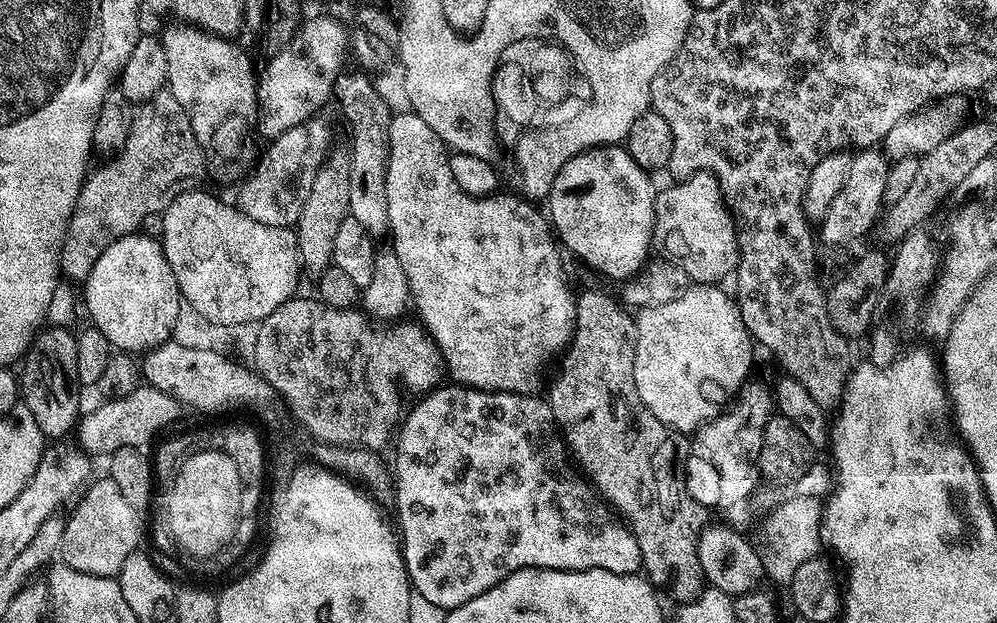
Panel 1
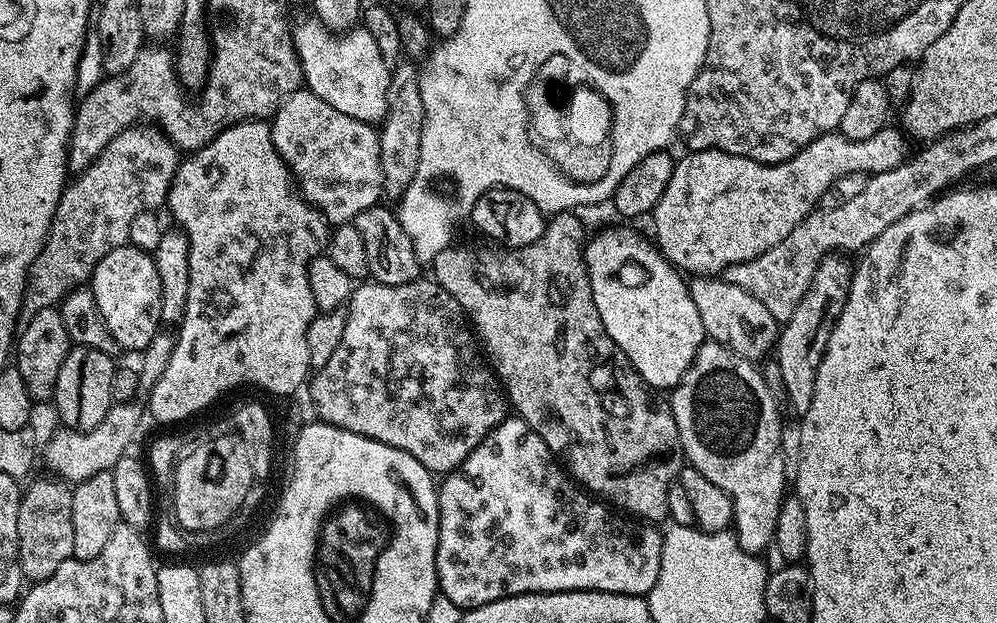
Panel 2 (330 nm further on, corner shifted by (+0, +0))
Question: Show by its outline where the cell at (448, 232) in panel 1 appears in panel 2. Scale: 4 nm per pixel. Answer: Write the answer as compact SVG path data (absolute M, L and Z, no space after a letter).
M315 18L295 21L292 45L300 59L307 91L318 94L322 102L330 102L334 110L350 114L350 118L358 118L373 126L383 121L392 68L386 58L382 58L374 37L363 26L355 26L345 32L334 32Z

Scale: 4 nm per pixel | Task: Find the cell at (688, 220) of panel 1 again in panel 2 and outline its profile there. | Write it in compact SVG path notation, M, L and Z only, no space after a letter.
M885 126L878 130L878 134L874 134L874 138L862 140L851 140L840 135L839 131L828 132L825 136L814 138L814 142L801 148L798 154L794 154L794 158L777 164L759 164L750 158L726 154L717 148L689 151L684 154L688 156L676 160L674 174L670 174L670 186L666 186L662 198L658 198L656 207L650 213L650 221L656 227L654 240L660 253L681 273L693 277L715 277L732 264L750 262L750 258L766 254L766 250L778 246L778 242L782 242L782 238L786 238L786 234L790 234L798 222L805 220L814 211L822 194L826 194L826 190L830 190L838 178L855 172L877 176L905 163L909 155L909 141L899 127L892 127Z

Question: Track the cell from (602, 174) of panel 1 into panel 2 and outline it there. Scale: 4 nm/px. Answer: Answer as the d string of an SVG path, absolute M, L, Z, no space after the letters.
M608 228L605 232L598 233L591 240L592 237L587 241L584 250L584 261L588 267L590 290L594 294L594 306L598 306L598 314L602 318L602 326L606 326L606 334L610 334L610 338L614 338L614 342L620 347L622 354L626 354L626 358L631 362L632 369L641 376L649 388L653 390L660 390L659 388L671 390L675 388L676 383L686 374L686 370L690 370L690 366L694 362L694 358L698 354L700 347L706 343L701 315L697 307L694 306L694 301L688 290L689 281L660 253L659 247L651 239L648 239L649 241L643 240L632 228Z

